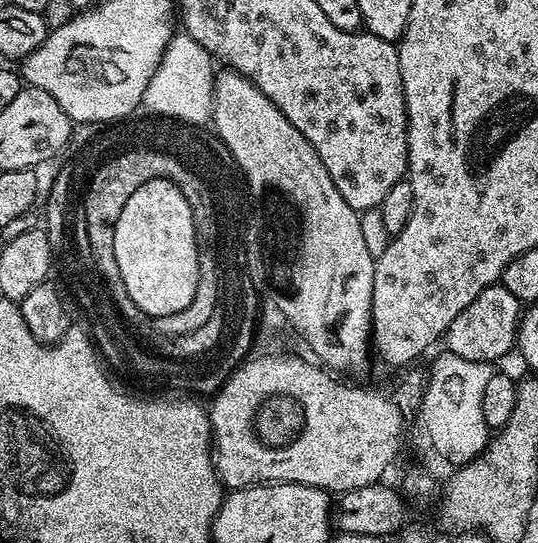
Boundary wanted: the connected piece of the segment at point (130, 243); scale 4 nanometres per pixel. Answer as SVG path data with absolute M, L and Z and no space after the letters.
M149 180L149 184L141 184L141 188L137 188L137 192L133 192L133 196L129 196L125 208L121 208L121 220L117 220L115 230L112 232L110 242L113 244L113 252L117 256L117 268L121 270L121 280L125 284L125 292L129 296L132 307L140 315L145 311L151 310L152 313L166 313L171 310L177 310L184 306L191 298L191 293L195 288L195 268L198 265L198 245L195 243L195 221L193 220L193 212L189 208L189 200L185 200L185 196L177 189L169 180Z

